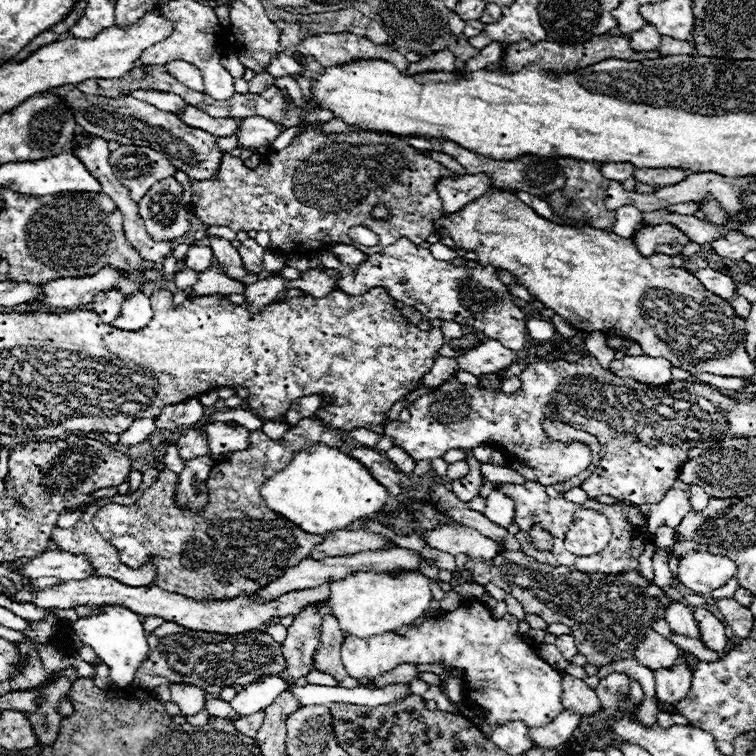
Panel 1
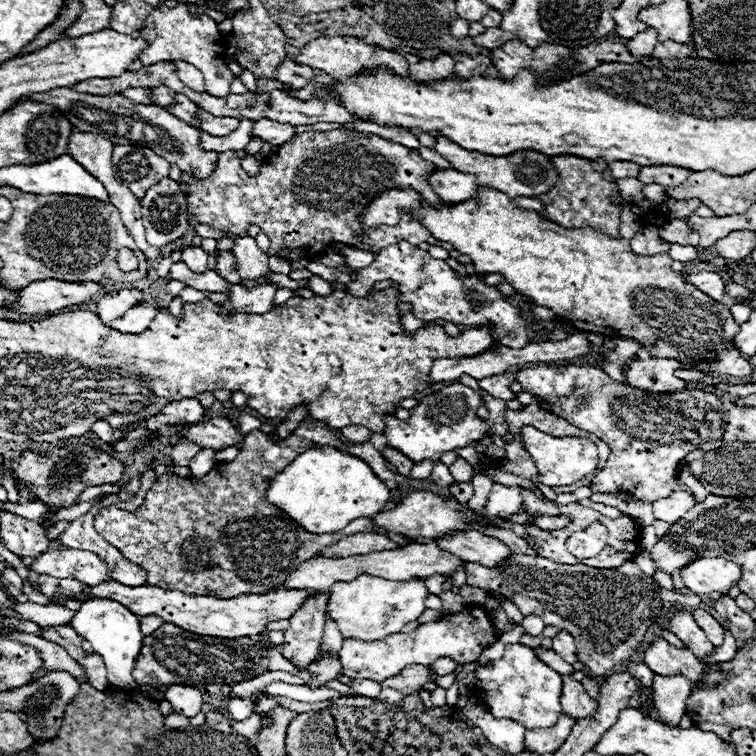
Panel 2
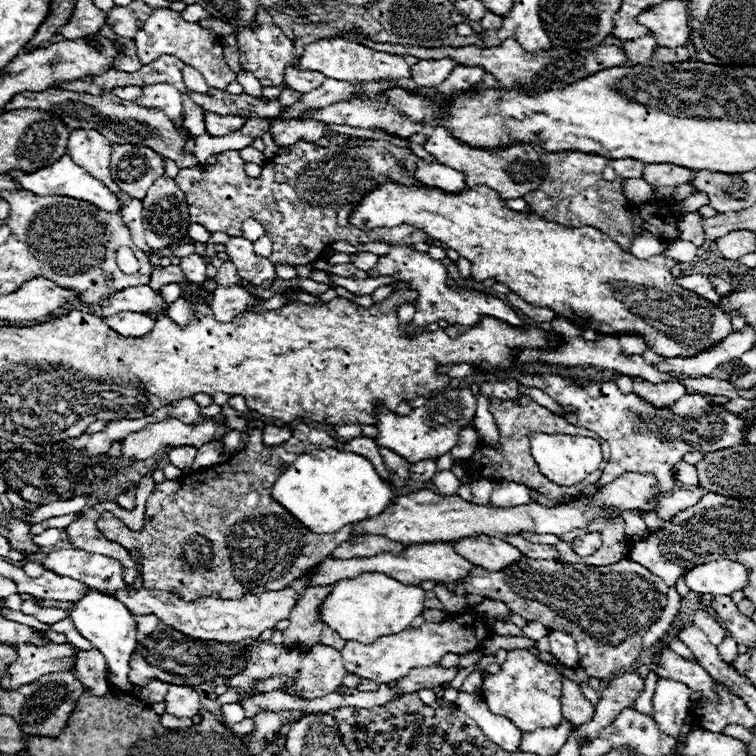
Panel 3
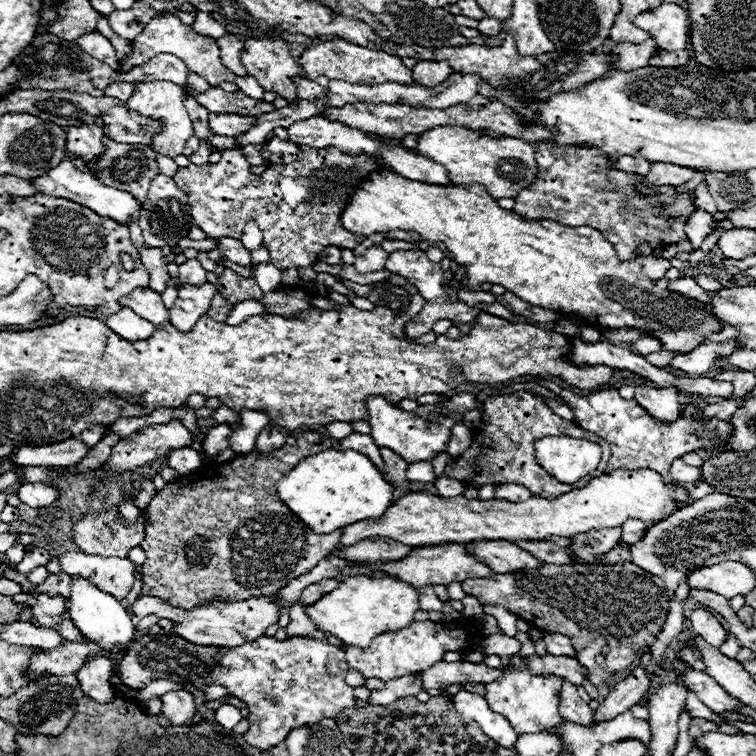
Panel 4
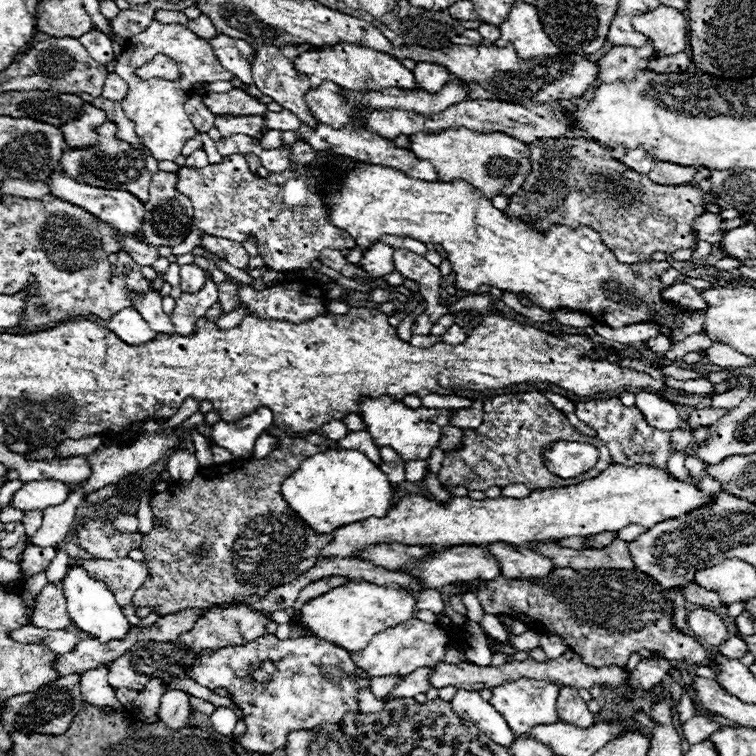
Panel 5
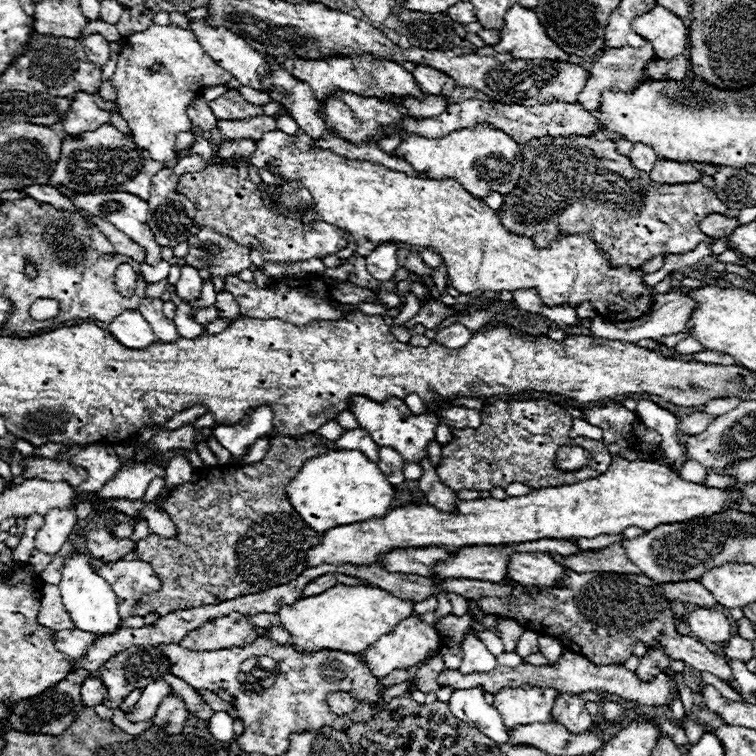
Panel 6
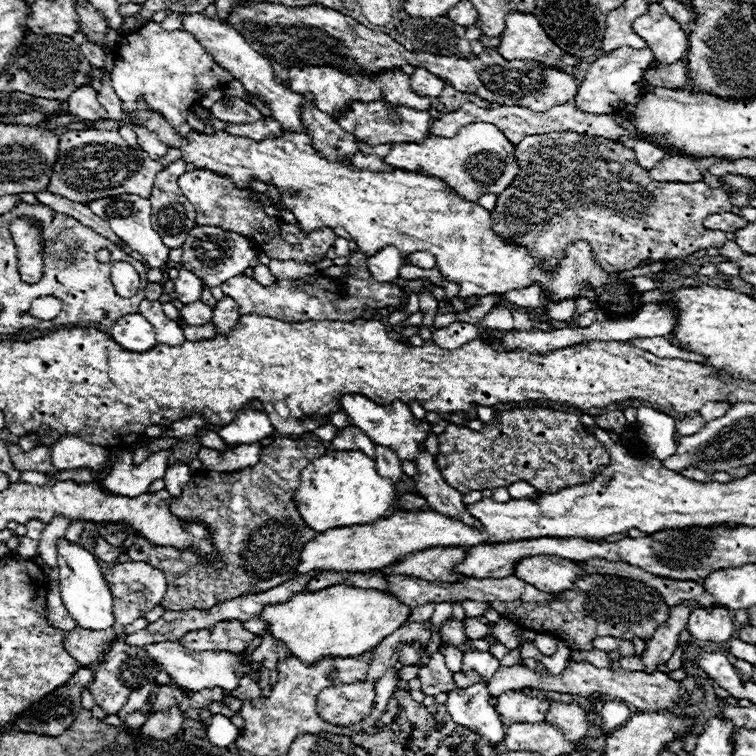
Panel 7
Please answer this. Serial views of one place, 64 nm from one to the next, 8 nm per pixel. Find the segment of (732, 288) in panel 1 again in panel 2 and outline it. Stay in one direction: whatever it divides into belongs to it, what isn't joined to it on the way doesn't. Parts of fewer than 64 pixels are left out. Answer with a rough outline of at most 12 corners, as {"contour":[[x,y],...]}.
{"contour":[[716,272],[688,274],[696,288],[712,296],[724,298],[726,282]]}

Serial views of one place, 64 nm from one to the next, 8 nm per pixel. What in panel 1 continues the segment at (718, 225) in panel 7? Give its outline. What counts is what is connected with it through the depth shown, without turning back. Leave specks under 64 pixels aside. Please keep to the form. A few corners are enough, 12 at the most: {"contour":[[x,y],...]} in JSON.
{"contour":[[670,224],[638,226],[632,242],[642,256],[658,244],[686,244]]}

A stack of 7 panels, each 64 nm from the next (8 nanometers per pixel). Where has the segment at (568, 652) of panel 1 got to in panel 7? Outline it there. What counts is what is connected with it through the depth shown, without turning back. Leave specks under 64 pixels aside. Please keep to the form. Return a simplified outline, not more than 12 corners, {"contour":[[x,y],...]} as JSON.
{"contour":[[536,634],[536,648],[552,656],[558,640]]}

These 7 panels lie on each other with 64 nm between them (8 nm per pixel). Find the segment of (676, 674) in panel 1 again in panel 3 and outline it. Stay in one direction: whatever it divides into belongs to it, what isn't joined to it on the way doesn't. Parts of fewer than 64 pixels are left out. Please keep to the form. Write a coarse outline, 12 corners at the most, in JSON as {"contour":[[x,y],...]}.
{"contour":[[658,678],[652,718],[670,736],[688,718],[692,690]]}

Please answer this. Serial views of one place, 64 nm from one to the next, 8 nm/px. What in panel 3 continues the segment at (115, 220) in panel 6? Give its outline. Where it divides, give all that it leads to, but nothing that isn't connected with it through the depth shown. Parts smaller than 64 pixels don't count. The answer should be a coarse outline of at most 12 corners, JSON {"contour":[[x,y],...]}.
{"contour":[[68,154],[36,172],[6,176],[38,196],[90,200],[120,210],[100,180]]}

